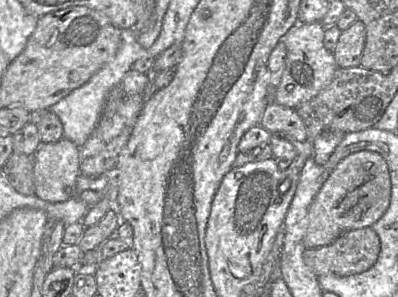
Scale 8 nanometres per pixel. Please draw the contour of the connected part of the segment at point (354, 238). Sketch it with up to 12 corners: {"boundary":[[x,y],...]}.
{"boundary":[[371,226],[346,231],[328,245],[306,248],[317,276],[349,276],[378,259]]}

